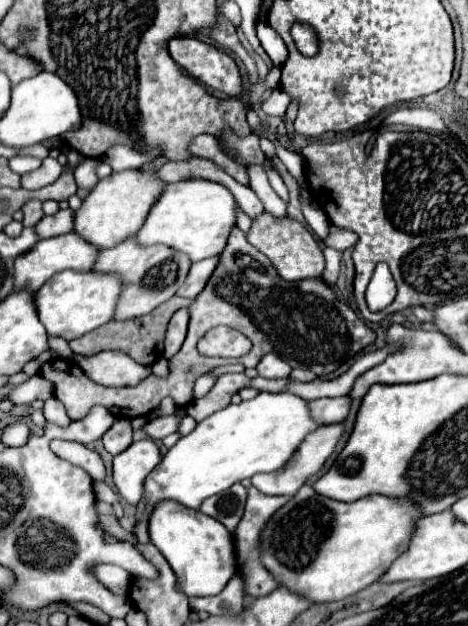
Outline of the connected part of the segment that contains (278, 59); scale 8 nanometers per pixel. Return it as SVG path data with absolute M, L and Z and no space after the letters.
M259 21L259 25L257 25L257 37L259 37L265 53L271 57L273 65L281 65L287 59L287 47L285 47L283 39L275 31L271 31L269 23Z

